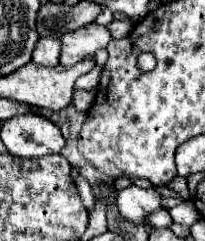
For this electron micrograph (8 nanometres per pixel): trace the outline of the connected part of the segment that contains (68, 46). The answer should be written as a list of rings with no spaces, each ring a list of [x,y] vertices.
[[[89,24],[75,32],[67,32],[61,36],[61,66],[75,66],[79,60],[87,56],[95,56],[97,50],[107,48],[111,42],[111,32],[105,26]]]

